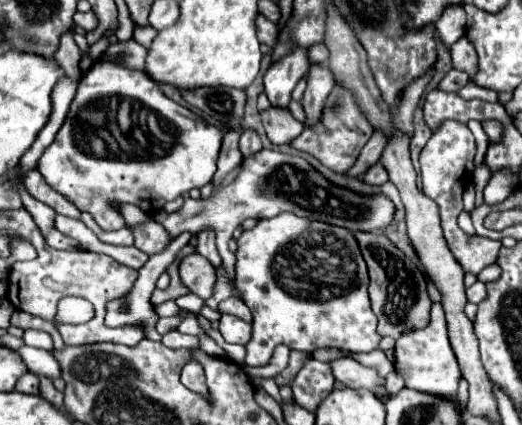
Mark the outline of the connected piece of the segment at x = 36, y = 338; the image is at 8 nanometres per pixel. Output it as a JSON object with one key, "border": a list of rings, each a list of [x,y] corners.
{"border":[[[28,329],[24,331],[24,343],[30,347],[38,347],[38,349],[52,349],[52,337],[44,331],[36,331],[36,329]]]}

